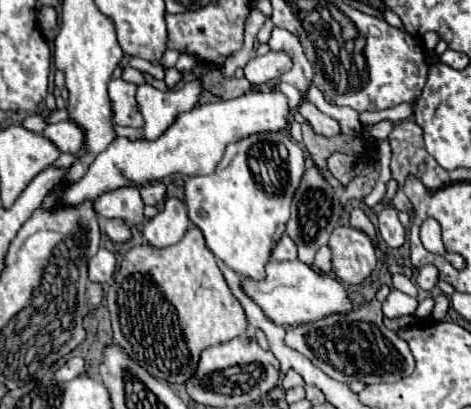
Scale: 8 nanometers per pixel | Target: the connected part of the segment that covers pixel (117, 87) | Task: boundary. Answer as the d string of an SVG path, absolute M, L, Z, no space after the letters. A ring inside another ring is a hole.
M111 79L109 83L109 99L113 109L113 123L123 127L143 127L143 115L135 101L137 85L127 83L123 79Z

